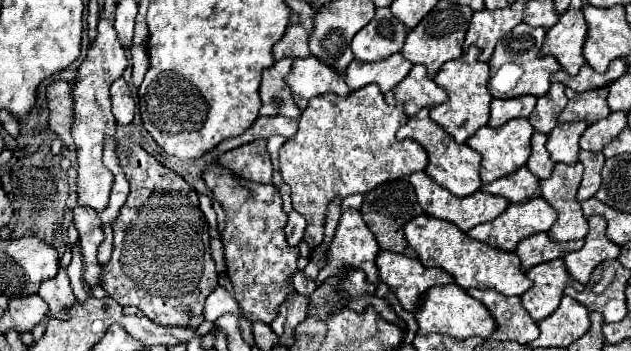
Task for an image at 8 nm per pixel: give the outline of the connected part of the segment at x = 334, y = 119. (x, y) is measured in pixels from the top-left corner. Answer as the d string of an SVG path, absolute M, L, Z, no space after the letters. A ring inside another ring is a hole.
M377 84L349 92L347 98L323 94L309 100L299 128L279 150L279 170L291 188L293 210L307 220L303 240L315 248L323 240L325 208L339 196L365 194L377 184L425 170L427 152L415 140L397 140L395 132L407 122L403 108L389 106Z

